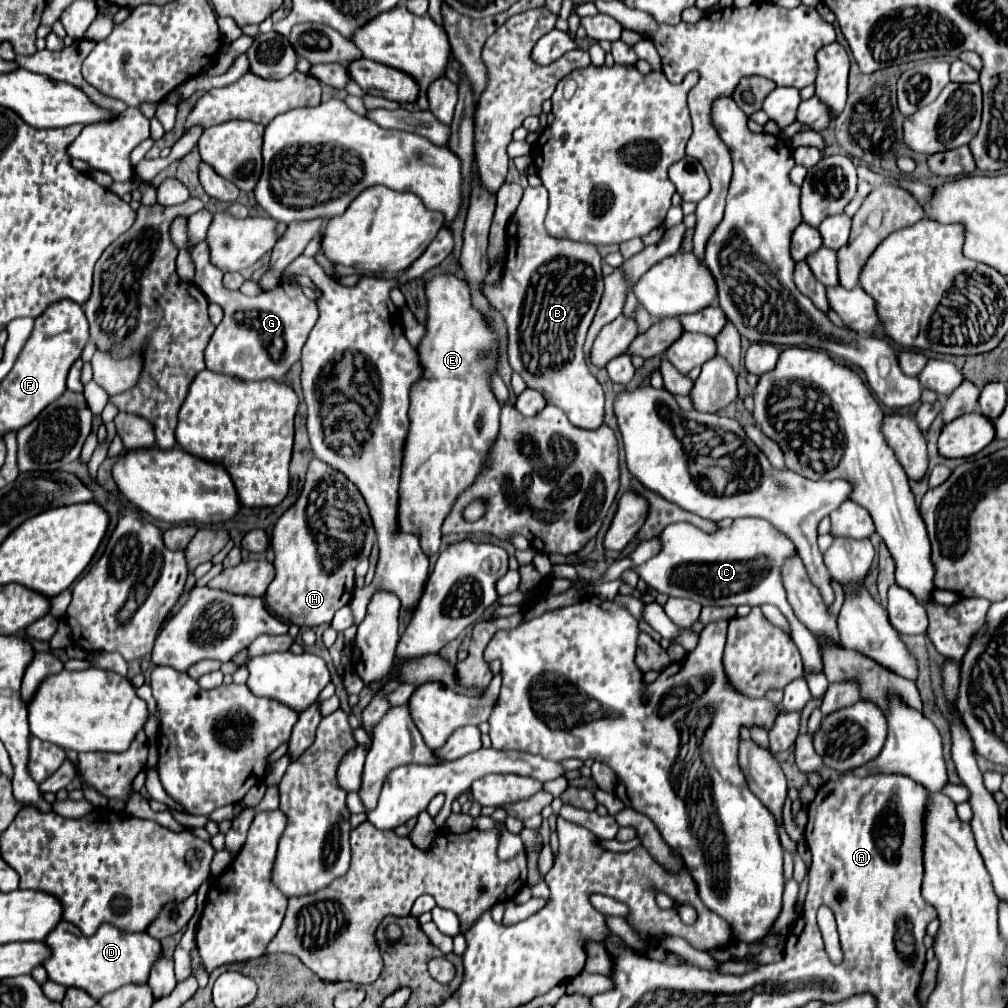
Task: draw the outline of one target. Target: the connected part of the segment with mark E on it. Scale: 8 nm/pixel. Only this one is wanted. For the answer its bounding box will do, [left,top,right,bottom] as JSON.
[399,274,501,554]

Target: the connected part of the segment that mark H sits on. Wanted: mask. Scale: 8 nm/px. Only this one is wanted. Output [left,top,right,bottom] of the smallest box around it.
[265,460,375,628]

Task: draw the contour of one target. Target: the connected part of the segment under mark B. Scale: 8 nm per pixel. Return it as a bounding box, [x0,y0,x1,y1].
[483,188,603,428]

